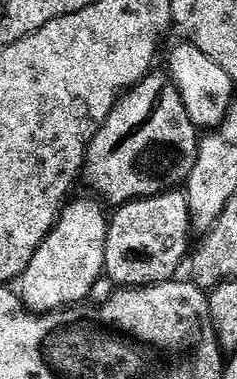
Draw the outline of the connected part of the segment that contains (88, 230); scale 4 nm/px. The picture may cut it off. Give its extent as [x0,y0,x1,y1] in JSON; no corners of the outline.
[20,200,108,312]

